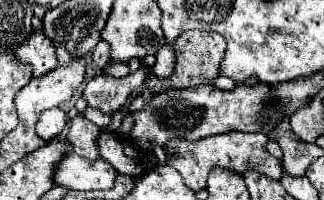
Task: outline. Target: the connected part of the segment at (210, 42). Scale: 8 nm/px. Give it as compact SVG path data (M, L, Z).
M194 29L194 31L186 31L178 37L178 41L174 43L174 53L176 53L176 67L174 73L160 81L156 77L152 77L150 81L146 81L146 85L150 89L182 89L182 87L194 87L194 85L202 85L208 79L218 77L218 67L220 61L224 59L224 51L226 51L226 39L220 33L214 31L204 31L204 29Z

